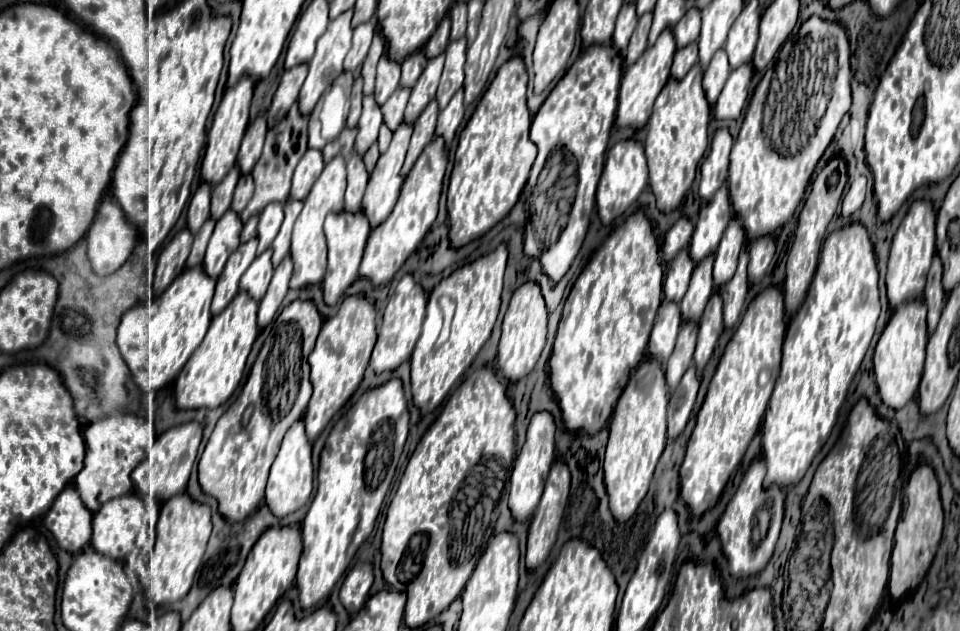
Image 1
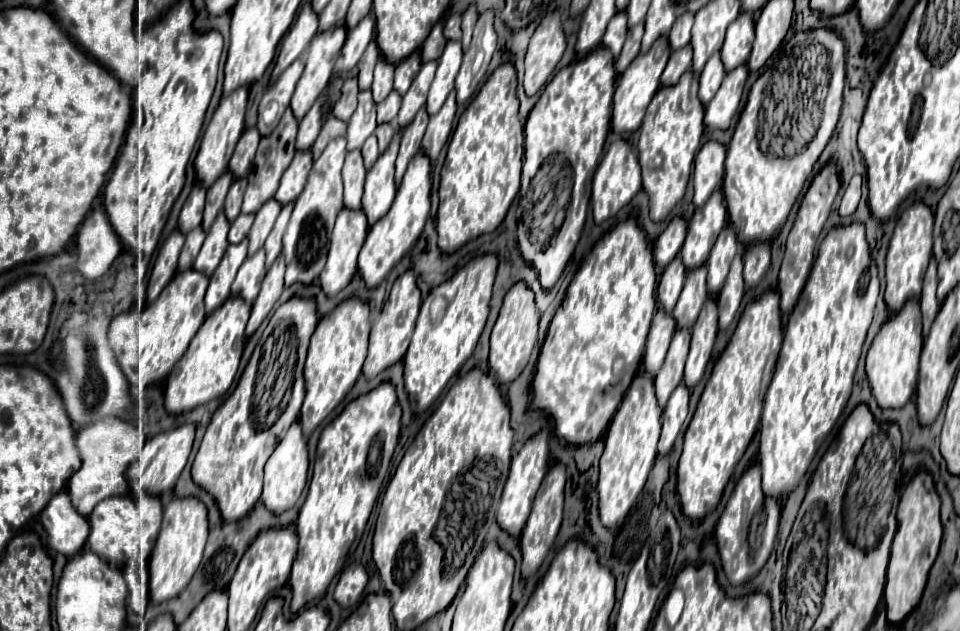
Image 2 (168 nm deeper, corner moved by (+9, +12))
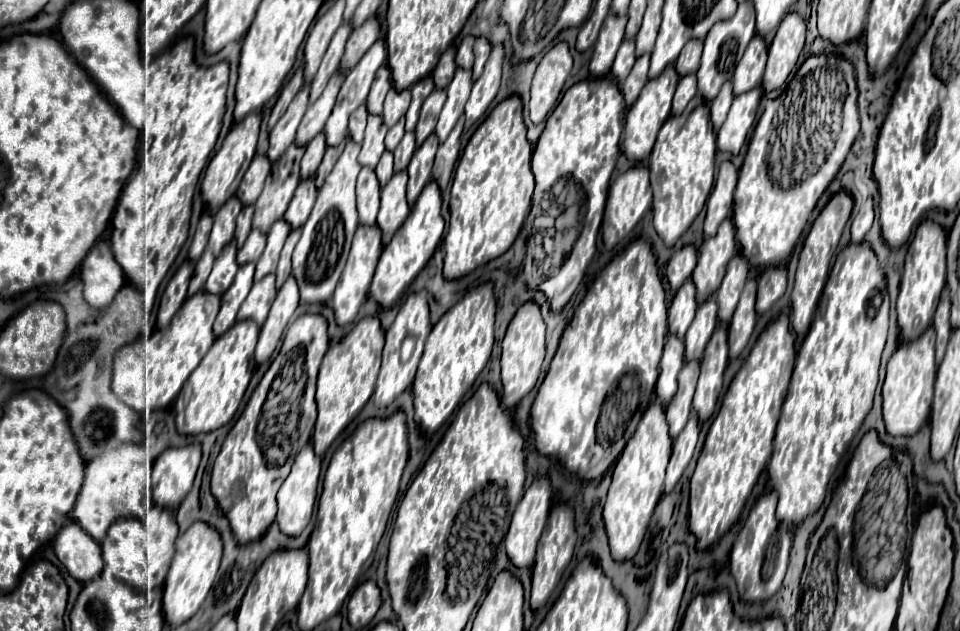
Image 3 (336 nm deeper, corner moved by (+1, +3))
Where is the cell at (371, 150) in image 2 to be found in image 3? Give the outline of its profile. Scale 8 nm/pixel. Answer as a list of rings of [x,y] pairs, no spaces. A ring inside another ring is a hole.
[[[384,151],[384,155],[380,157],[380,161],[376,165],[376,175],[378,175],[378,181],[380,181],[382,187],[394,175],[394,169],[392,169],[392,153],[390,151]]]

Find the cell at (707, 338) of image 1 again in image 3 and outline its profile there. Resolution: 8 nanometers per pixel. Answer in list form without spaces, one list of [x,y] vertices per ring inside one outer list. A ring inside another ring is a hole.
[[[718,323],[712,333],[704,357],[700,361],[700,379],[694,393],[694,411],[700,421],[706,421],[716,405],[716,399],[722,391],[722,375],[728,363],[728,333],[726,325]]]

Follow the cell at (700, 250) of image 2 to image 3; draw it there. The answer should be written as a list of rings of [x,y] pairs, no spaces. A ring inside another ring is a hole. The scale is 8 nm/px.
[[[726,217],[718,233],[714,237],[704,239],[704,243],[698,249],[698,265],[692,273],[694,285],[696,285],[696,299],[702,303],[708,295],[716,293],[716,287],[720,287],[720,279],[724,277],[728,259],[736,253],[736,239],[734,239],[734,225]]]

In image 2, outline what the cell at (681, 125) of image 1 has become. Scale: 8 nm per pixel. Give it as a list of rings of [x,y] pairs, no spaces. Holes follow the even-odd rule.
[[[686,72],[676,86],[660,88],[652,98],[638,142],[638,160],[642,166],[644,192],[650,198],[650,218],[654,222],[666,220],[670,210],[684,198],[692,174],[694,156],[700,150],[704,134],[704,106],[698,100],[698,80],[694,72]]]

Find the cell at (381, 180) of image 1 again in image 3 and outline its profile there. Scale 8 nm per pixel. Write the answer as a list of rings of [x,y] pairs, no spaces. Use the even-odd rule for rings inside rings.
[[[400,171],[400,173],[394,173],[394,177],[382,189],[376,223],[382,229],[384,243],[392,239],[392,235],[398,231],[398,227],[406,221],[410,213],[410,207],[406,203],[406,183],[408,183],[408,173]]]

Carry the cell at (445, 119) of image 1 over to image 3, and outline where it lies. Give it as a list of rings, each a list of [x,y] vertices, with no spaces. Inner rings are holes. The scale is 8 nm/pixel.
[[[464,117],[458,119],[458,123],[452,129],[452,133],[448,135],[448,139],[444,143],[440,143],[440,147],[438,147],[438,153],[434,159],[432,179],[440,185],[440,189],[446,189],[446,185],[452,177],[456,159],[460,155],[460,133],[462,133],[462,129],[464,129]]]

